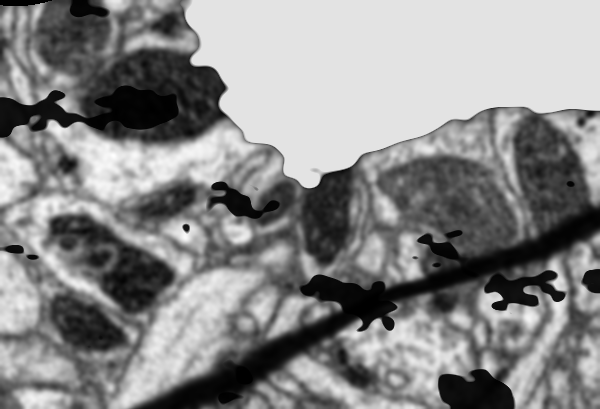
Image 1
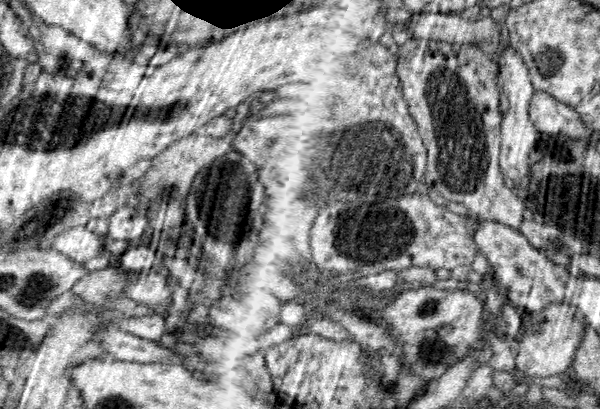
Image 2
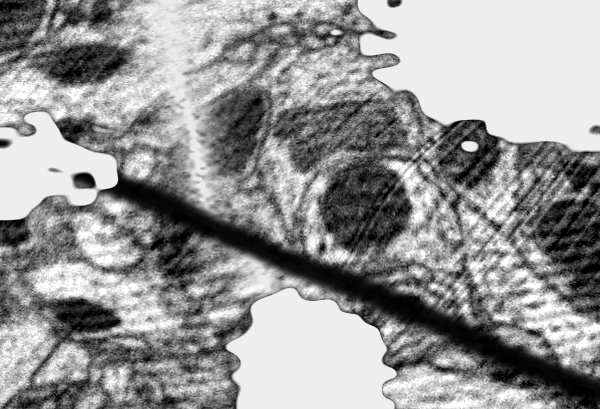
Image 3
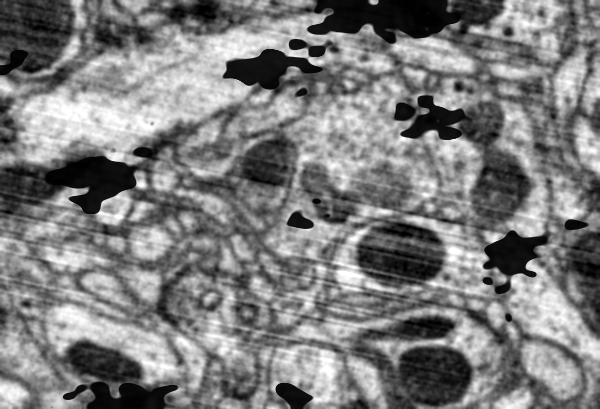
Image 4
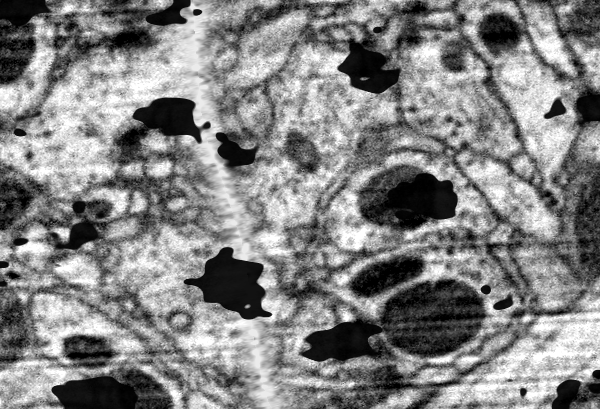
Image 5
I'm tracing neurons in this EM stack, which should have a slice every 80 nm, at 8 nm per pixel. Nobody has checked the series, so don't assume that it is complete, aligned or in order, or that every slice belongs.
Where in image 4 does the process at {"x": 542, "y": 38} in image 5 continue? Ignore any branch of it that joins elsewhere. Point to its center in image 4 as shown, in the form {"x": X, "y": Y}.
{"x": 599, "y": 158}

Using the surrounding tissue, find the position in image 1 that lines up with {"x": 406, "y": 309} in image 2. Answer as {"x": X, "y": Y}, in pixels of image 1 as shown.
{"x": 480, "y": 300}

